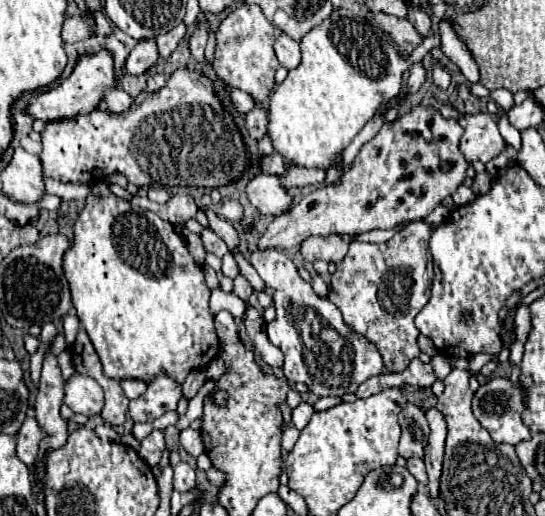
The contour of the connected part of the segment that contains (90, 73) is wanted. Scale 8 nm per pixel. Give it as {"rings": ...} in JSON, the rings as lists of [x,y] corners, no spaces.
{"rings":[[[101,49],[95,55],[81,57],[69,79],[63,79],[53,89],[47,89],[43,93],[33,95],[31,101],[29,101],[29,113],[35,119],[41,119],[41,121],[69,119],[69,117],[75,117],[79,113],[89,113],[89,111],[97,109],[105,91],[115,87],[115,83],[117,83],[117,75],[115,75],[115,69],[113,69],[113,57],[105,49]]]}

